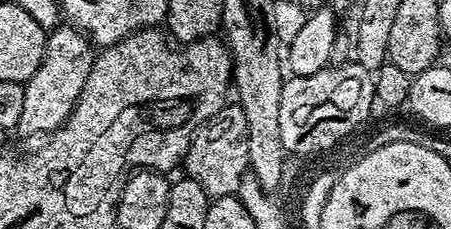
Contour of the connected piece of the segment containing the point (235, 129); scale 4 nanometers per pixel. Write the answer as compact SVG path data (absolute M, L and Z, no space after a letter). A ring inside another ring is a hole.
M232 101L221 107L218 113L214 113L214 117L192 132L188 152L184 154L182 171L187 178L198 181L198 185L202 185L202 189L206 189L212 199L239 192L242 181L250 171L246 113L242 113L239 102Z

